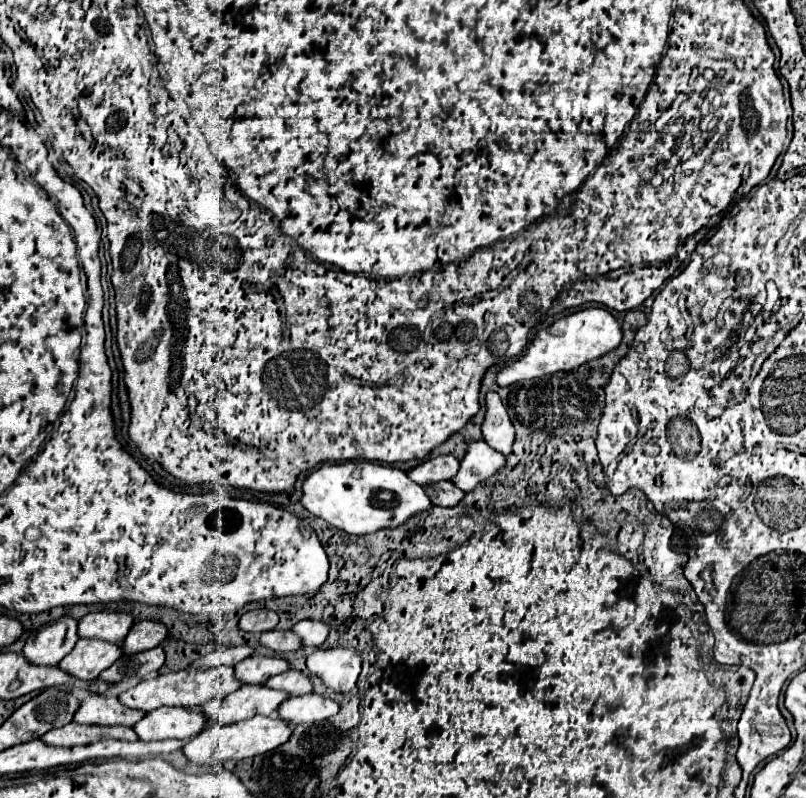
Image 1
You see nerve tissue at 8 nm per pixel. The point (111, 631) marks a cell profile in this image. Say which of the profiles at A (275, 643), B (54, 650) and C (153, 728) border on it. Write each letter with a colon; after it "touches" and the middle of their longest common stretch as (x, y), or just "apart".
A: apart
B: touches (76, 629)
C: apart

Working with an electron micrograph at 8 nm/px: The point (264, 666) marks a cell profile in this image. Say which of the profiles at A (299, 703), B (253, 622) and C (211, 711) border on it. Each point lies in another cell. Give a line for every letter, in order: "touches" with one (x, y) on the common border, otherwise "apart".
A: apart
B: apart
C: touches (252, 684)

